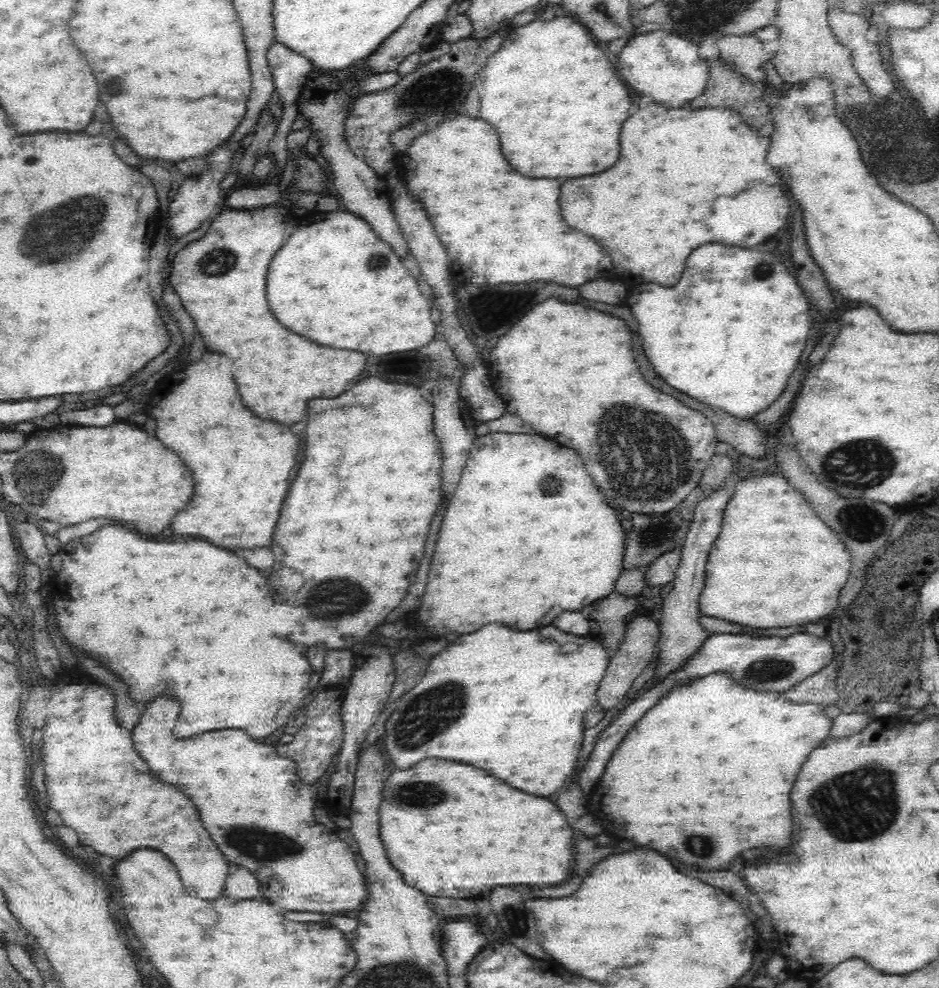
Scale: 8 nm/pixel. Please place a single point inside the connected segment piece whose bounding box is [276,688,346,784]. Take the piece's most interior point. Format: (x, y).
(314, 745)

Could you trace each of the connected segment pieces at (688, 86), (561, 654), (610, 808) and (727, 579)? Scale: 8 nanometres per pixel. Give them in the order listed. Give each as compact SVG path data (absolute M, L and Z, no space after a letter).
M656 29L630 40L618 56L618 74L644 96L652 96L664 108L682 108L686 102L704 92L709 77L707 60L698 54L698 45L680 38L676 33Z
M498 622L488 624L480 630L476 630L474 634L464 634L460 636L456 642L452 642L448 646L448 650L442 650L440 654L436 654L430 660L430 666L425 669L424 677L420 680L412 690L404 693L397 701L397 708L385 722L385 745L389 752L390 758L394 762L394 766L398 770L410 769L417 762L425 758L444 758L444 760L454 760L454 762L464 762L464 764L472 764L476 768L486 770L486 774L496 776L504 782L508 782L510 786L526 792L526 794L534 794L534 796L550 796L554 794L564 782L566 776L572 774L572 768L576 764L580 746L582 746L582 720L584 720L584 712L588 712L597 702L597 691L600 682L603 680L604 672L608 666L608 656L596 635L588 634L586 636L576 636L568 634L554 628L554 626L546 626L540 630L528 630L528 632L516 632L510 630Z
M712 673L706 677L694 679L684 686L675 686L670 692L663 695L657 704L643 714L642 718L628 731L626 738L616 750L616 754L609 758L606 772L602 776L602 784L598 784L596 792L600 794L600 812L604 814L602 826L612 834L618 830L616 836L626 838L640 846L650 846L666 856L672 856L684 864L694 866L696 870L722 870L742 854L746 848L760 848L760 846L774 846L784 848L792 840L792 822L790 822L790 790L794 780L800 772L800 766L806 762L808 754L818 748L830 734L830 718L826 718L823 706L813 703L797 704L784 699L784 693L762 694L752 689L738 686L726 673Z
M780 473L751 476L740 481L723 514L722 532L706 563L705 585L699 596L703 616L722 618L754 628L788 628L817 623L836 604L851 571L851 558L844 542L822 524L798 489Z

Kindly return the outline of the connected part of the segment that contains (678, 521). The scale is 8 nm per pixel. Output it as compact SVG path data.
M678 508L648 518L631 513L632 532L626 534L624 568L646 568L664 552L681 548L689 524L678 514Z

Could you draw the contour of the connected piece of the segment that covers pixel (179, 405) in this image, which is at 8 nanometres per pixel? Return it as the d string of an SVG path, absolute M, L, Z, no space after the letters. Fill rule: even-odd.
M206 354L198 364L186 366L182 372L172 372L162 386L162 396L148 400L148 414L158 424L156 436L160 442L184 458L186 466L194 474L192 502L172 520L174 534L200 536L214 546L226 550L252 550L266 548L272 542L274 526L280 516L280 506L290 488L290 472L296 466L298 438L278 422L266 422L254 418L240 402L236 382L232 378L232 362L218 354Z

